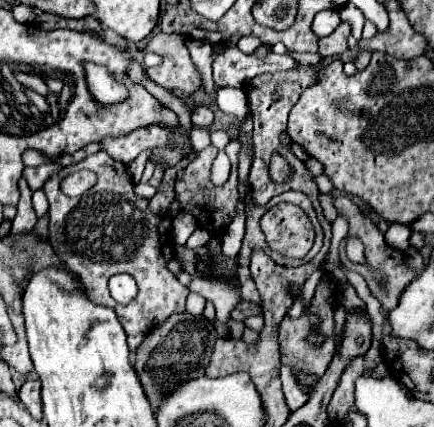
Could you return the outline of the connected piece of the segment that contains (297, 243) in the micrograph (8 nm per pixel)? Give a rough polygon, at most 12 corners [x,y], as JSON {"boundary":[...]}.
{"boundary":[[275,205],[259,221],[267,245],[301,259],[313,245],[309,217]]}

